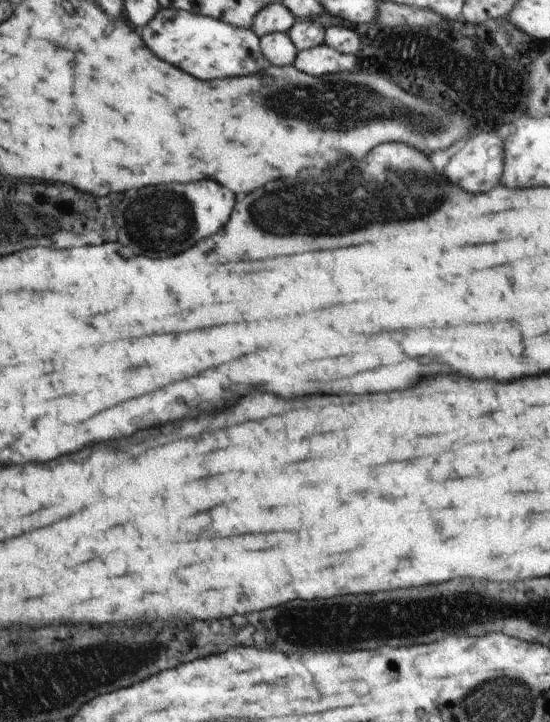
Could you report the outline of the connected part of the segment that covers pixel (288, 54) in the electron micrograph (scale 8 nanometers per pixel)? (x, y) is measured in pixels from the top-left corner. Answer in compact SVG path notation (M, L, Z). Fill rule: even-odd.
M272 33L259 39L262 54L271 64L279 67L294 65L297 48L288 33Z

